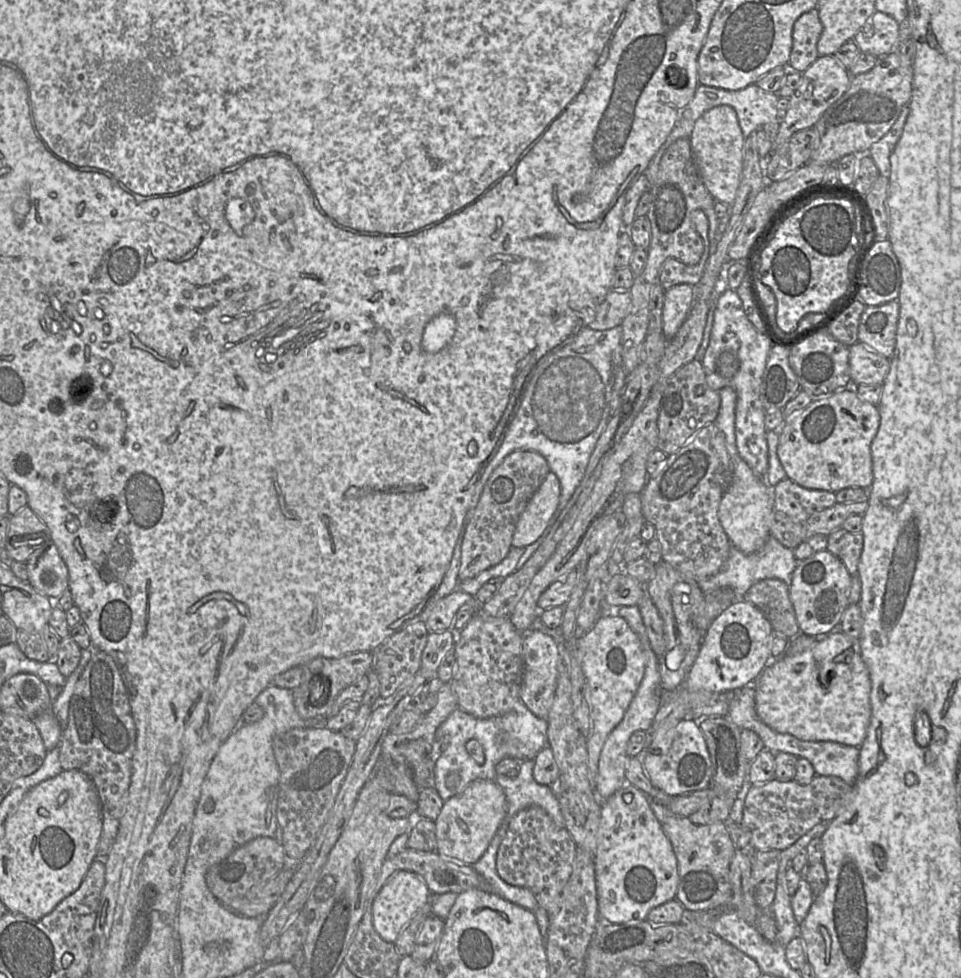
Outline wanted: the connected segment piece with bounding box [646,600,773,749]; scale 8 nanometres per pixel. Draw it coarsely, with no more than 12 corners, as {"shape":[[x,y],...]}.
{"shape":[[743,600],[703,636],[684,683],[661,694],[647,732],[689,713],[690,693],[753,685],[772,659],[772,625]]}

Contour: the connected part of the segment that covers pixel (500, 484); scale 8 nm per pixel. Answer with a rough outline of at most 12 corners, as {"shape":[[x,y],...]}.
{"shape":[[510,453],[474,494],[459,582],[508,555],[517,522],[549,472]]}

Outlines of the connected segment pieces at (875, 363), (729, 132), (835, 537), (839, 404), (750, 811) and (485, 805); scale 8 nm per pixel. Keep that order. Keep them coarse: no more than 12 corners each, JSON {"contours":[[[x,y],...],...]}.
{"contours":[[[857,342],[849,347],[854,385],[883,385],[890,360]],[[707,110],[689,141],[699,176],[730,206],[745,143],[736,111]],[[845,529],[827,536],[826,551],[857,576],[863,536]],[[852,388],[783,424],[787,478],[833,493],[873,483],[878,406]],[[751,786],[742,825],[756,850],[785,850],[846,809],[852,786]],[[475,780],[446,800],[436,852],[474,865],[506,821],[503,790]]]}

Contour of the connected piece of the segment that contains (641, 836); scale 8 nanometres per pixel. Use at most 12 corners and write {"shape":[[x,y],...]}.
{"shape":[[645,793],[601,805],[599,917],[646,920],[678,863]]}

